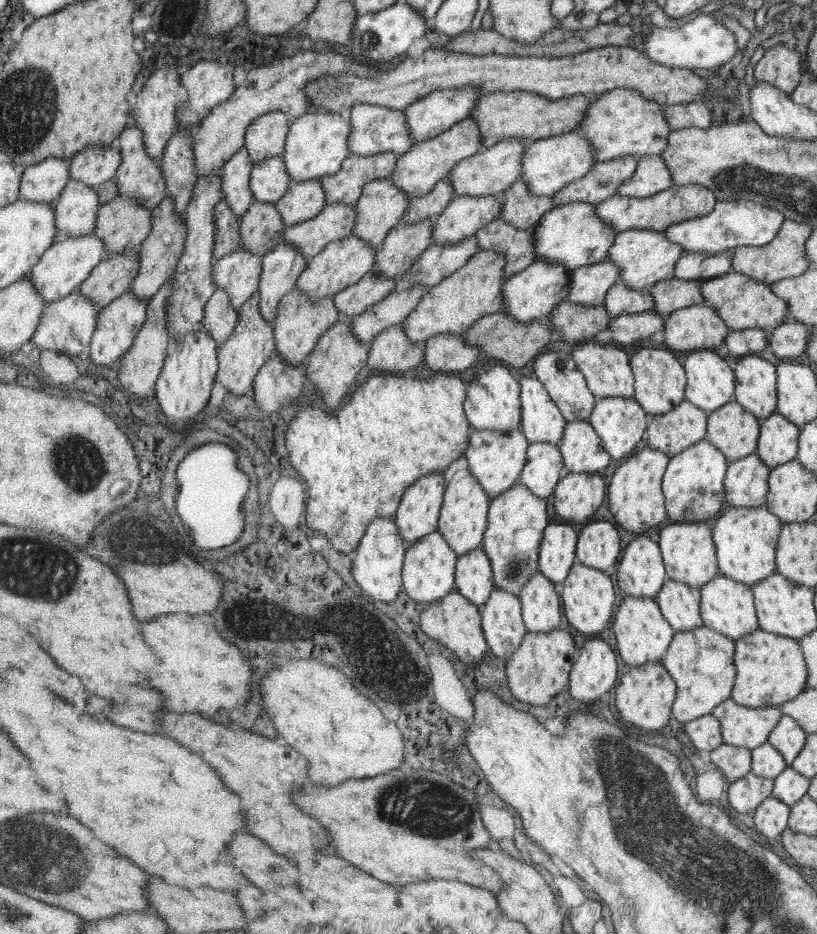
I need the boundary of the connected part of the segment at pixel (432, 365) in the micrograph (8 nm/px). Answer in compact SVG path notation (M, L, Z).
M434 335L425 343L424 363L431 372L464 371L474 364L481 350L478 345L465 343L464 335Z

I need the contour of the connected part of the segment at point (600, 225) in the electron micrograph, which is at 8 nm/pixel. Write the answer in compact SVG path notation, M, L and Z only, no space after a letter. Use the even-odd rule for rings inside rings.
M585 202L566 203L555 206L534 228L536 260L564 265L568 272L580 267L602 263L618 235L611 224L605 223L593 204Z

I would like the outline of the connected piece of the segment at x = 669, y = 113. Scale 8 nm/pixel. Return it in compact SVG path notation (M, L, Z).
M700 101L664 105L665 116L672 130L681 128L708 128L712 124L710 109Z

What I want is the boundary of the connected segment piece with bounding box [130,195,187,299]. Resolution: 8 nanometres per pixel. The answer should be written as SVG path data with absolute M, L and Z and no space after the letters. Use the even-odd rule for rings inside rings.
M167 195L166 198L164 198L164 200L162 200L162 202L159 204L159 206L156 207L153 215L154 215L154 226L151 228L150 234L147 236L146 239L143 240L143 243L140 246L140 251L138 252L139 274L136 275L134 282L131 284L131 290L130 290L130 293L134 293L137 297L140 297L141 299L152 298L160 290L160 288L162 288L164 283L170 281L173 278L173 275L175 274L175 268L178 266L180 257L183 255L183 249L186 247L187 224L185 223L185 214L184 214L184 220L181 220L180 213L177 213L175 211L175 200L173 199L172 195Z

